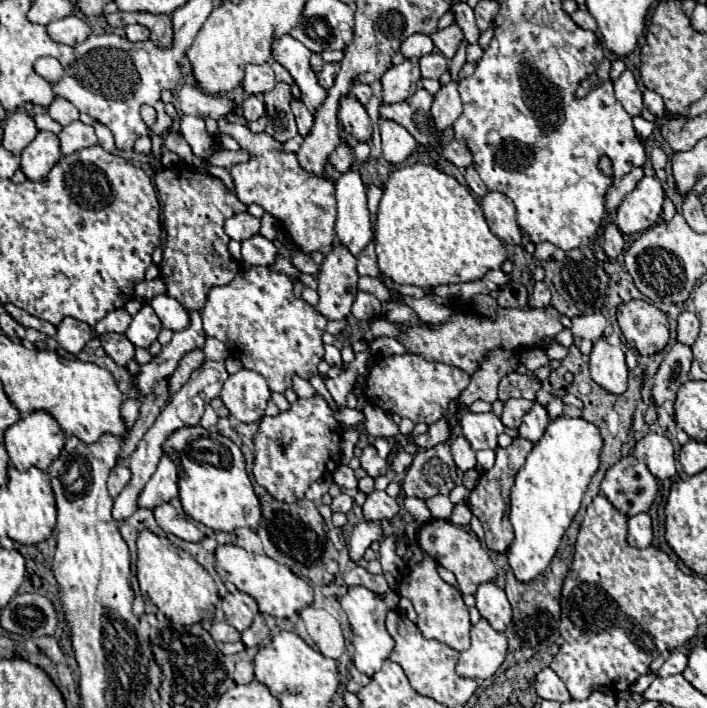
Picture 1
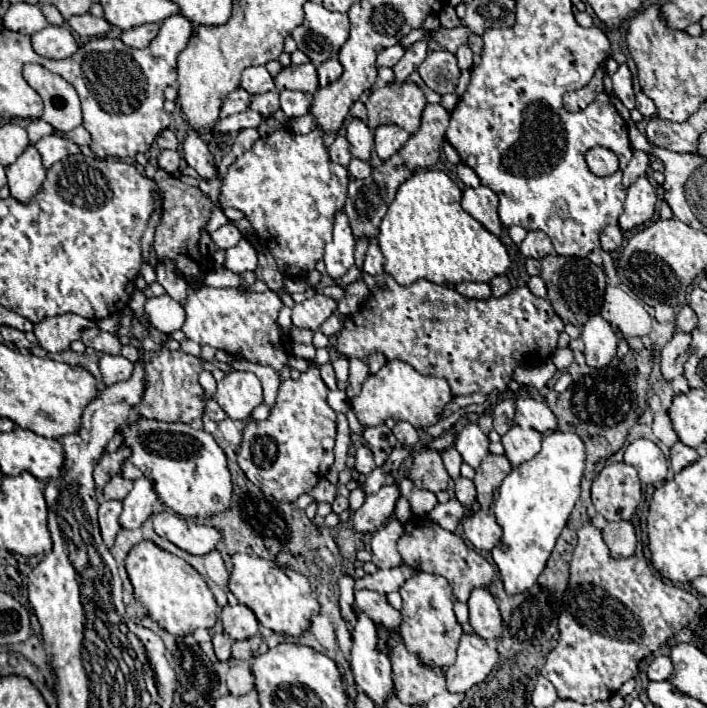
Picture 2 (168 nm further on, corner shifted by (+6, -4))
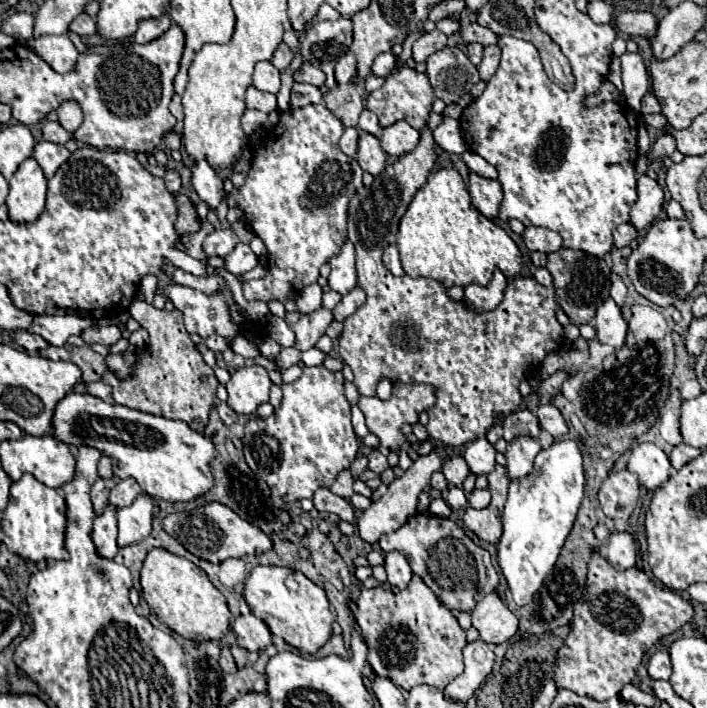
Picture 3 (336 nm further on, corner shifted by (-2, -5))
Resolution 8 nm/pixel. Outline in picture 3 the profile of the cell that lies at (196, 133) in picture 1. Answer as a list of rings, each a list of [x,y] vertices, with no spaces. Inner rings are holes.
[[[200,160],[194,170],[192,170],[192,186],[196,190],[196,194],[200,196],[200,200],[210,208],[216,210],[220,200],[222,200],[222,178],[214,172],[214,168],[210,168],[210,164],[206,164],[206,160]]]

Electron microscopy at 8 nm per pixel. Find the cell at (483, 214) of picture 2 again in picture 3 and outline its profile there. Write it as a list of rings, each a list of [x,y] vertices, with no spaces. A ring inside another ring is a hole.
[[[470,172],[468,180],[468,192],[472,198],[472,204],[486,216],[486,218],[496,218],[498,216],[498,206],[502,202],[502,186],[498,180],[484,178],[480,174]]]

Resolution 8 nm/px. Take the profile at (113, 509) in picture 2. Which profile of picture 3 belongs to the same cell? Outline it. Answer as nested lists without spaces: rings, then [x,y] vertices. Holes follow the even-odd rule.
[[[108,506],[102,516],[94,518],[94,528],[92,528],[92,542],[96,548],[96,554],[102,558],[114,558],[118,552],[116,544],[116,520],[114,520],[114,508]]]

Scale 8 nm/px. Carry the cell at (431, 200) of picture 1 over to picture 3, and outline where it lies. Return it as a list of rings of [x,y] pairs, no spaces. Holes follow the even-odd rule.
[[[442,168],[434,174],[430,174],[424,188],[418,190],[414,200],[410,202],[404,218],[400,220],[400,230],[396,236],[396,244],[400,250],[402,268],[412,278],[432,278],[444,284],[444,288],[450,286],[488,286],[494,274],[494,268],[498,268],[506,278],[514,278],[522,270],[522,254],[516,246],[516,242],[508,236],[504,228],[500,228],[494,220],[480,214],[476,208],[472,208],[470,194],[464,186],[462,176],[454,168]]]

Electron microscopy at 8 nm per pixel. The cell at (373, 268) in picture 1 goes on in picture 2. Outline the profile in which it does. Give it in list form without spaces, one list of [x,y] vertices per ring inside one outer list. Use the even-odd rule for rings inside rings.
[[[372,239],[372,241],[370,241],[370,247],[368,247],[368,251],[366,251],[366,259],[364,259],[362,271],[368,273],[368,275],[382,275],[382,273],[384,273],[382,265],[384,265],[384,259],[382,259],[378,241]]]

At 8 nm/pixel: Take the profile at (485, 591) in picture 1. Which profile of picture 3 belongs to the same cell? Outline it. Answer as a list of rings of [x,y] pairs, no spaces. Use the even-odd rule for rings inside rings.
[[[496,592],[484,596],[472,610],[472,626],[480,632],[480,638],[488,644],[502,644],[510,640],[518,630],[518,618],[498,598]]]

